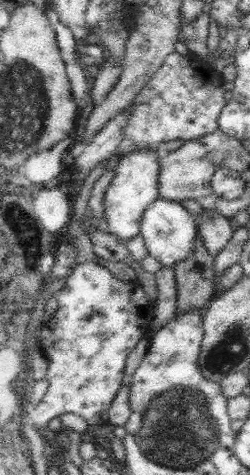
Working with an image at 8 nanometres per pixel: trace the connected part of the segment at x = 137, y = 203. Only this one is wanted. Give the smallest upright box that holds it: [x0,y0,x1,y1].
[103,149,160,244]

